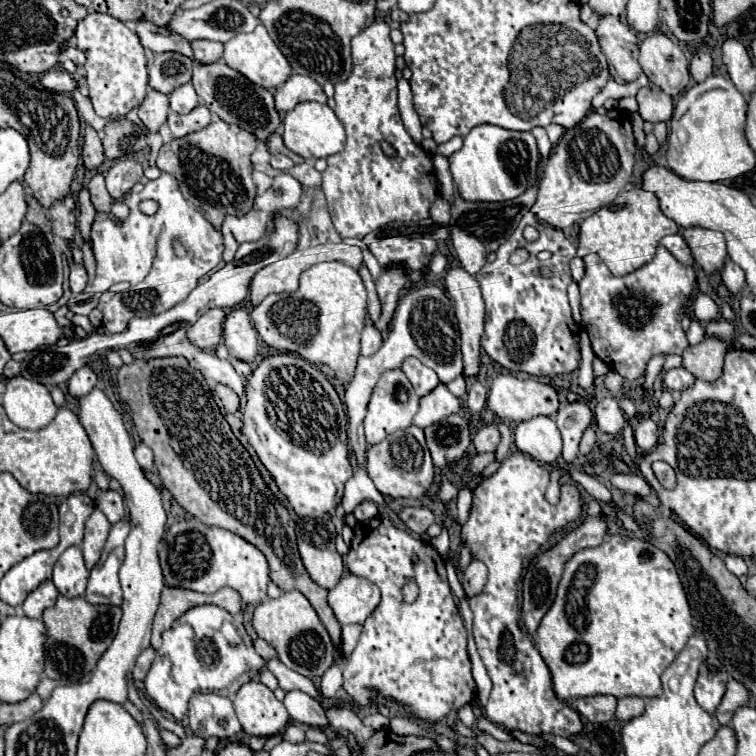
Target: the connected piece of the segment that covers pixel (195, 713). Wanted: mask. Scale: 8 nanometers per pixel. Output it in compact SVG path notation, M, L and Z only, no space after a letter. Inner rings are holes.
M196 695L190 701L188 711L190 729L198 737L218 737L222 741L234 741L242 735L242 727L236 719L234 705L222 695Z

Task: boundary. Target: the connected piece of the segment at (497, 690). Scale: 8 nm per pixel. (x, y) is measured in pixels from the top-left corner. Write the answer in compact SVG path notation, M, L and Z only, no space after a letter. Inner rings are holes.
M514 451L502 461L492 477L482 479L474 489L470 519L462 527L462 539L466 539L472 557L486 563L488 581L482 593L468 597L468 605L474 613L472 635L492 679L492 693L486 705L490 721L530 735L550 733L572 737L582 733L580 715L556 697L548 665L544 665L538 649L518 625L520 609L516 581L520 579L524 559L534 557L538 547L546 543L552 533L578 521L582 513L582 495L574 485L560 487L562 495L558 505L550 505L544 499L548 481L548 471L538 465L538 461Z

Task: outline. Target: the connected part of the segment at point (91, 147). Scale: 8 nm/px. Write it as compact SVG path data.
M86 125L86 129L84 129L82 161L84 161L84 167L88 171L96 171L102 165L102 161L104 161L104 149L102 149L100 137L98 137L98 133L90 125Z

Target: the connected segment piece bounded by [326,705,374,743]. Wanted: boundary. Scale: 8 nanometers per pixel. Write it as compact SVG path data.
M332 705L332 707L326 709L326 717L328 717L328 721L330 721L330 729L332 729L332 731L346 729L346 731L354 733L354 737L356 737L358 743L364 743L364 741L374 733L374 729L372 729L372 727L366 727L352 709Z

